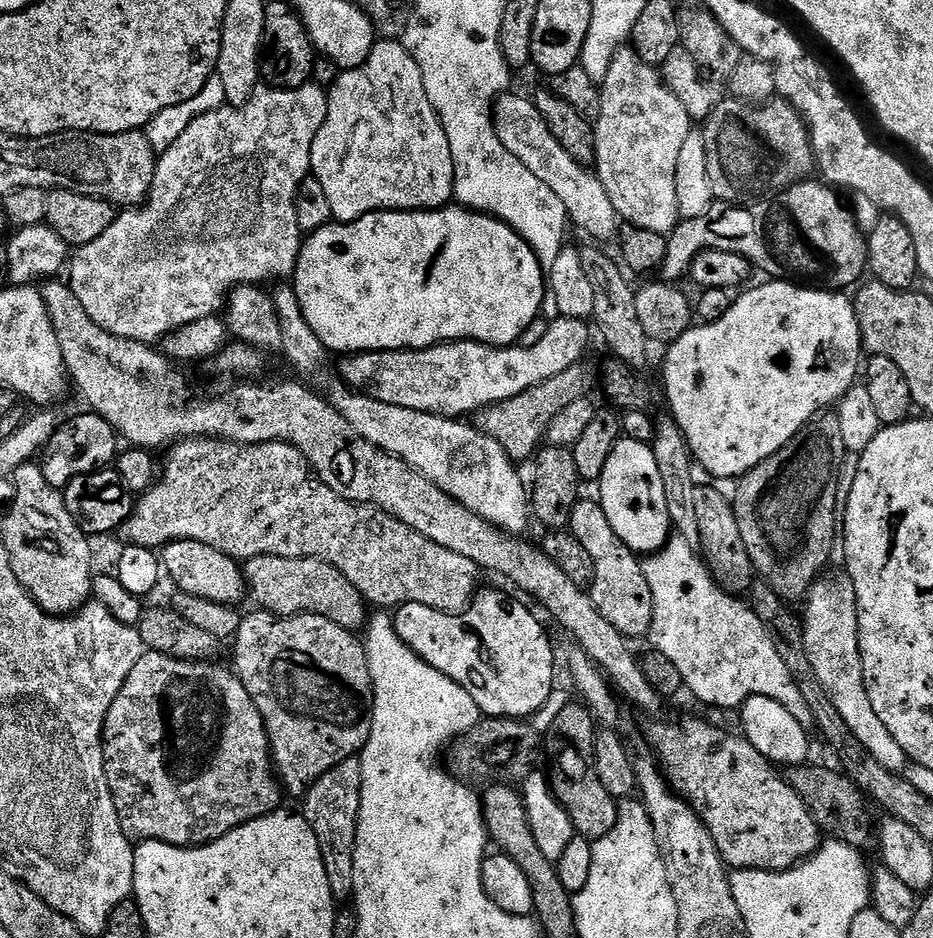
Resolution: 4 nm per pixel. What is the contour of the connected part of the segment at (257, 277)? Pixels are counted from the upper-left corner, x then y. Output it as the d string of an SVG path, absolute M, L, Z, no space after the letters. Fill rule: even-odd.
M309 82L303 84L301 88L291 90L260 86L241 108L231 106L215 108L194 118L194 122L190 122L190 126L182 130L182 138L178 138L174 146L159 153L156 173L143 203L139 206L125 207L117 215L116 221L101 236L94 238L94 242L81 244L71 253L66 276L70 281L72 293L76 295L78 302L82 302L90 319L110 334L127 340L141 340L143 344L155 345L174 330L190 322L198 322L198 318L217 315L225 307L228 293L233 288L238 288L242 284L260 286L265 283L263 280L268 280L271 276L276 279L276 282L287 281L296 271L302 243L302 233L296 213L298 186L312 171L312 143L318 130L322 130L322 122L326 122L327 113L328 92L321 85Z

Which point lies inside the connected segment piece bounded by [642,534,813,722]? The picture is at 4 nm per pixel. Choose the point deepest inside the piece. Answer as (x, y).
(725, 654)

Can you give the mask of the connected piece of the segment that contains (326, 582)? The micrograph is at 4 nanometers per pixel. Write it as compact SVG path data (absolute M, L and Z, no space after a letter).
M256 556L242 564L244 583L250 596L256 599L255 607L274 616L301 616L310 613L337 622L344 629L359 631L365 627L368 606L360 591L338 569L324 560L308 558L282 558L281 556Z

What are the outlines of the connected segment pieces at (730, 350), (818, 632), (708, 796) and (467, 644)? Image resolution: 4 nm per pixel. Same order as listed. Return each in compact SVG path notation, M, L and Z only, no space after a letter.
M771 282L761 288L749 287L749 292L741 291L736 301L734 299L727 305L724 317L718 318L712 323L701 323L692 326L688 332L682 334L676 341L667 345L668 353L664 356L664 392L668 395L670 415L682 430L686 442L692 451L693 461L700 464L712 476L720 480L732 480L745 476L750 469L758 466L766 458L778 454L794 434L803 430L811 420L816 419L821 410L828 410L857 383L858 373L862 368L862 345L860 343L860 323L856 317L856 305L851 299L844 297L845 293L840 290L825 290L819 286L801 286L796 282Z
M825 571L816 577L802 604L806 655L814 665L814 674L818 674L818 682L822 682L830 701L834 702L835 709L842 714L851 736L858 738L879 764L896 774L905 767L906 757L902 746L894 742L894 734L890 734L890 730L882 726L882 718L874 714L870 694L866 694L866 678L862 670L862 650L858 630L858 594L854 594L854 582L847 571L832 571Z
M704 720L652 724L648 728L648 744L653 748L651 751L668 785L700 815L700 821L710 830L720 856L729 869L753 868L763 872L784 872L816 853L822 844L822 833L806 802L788 783L781 769L768 761L761 752L754 750L744 735L733 732L715 728Z
M488 588L477 591L472 603L463 612L439 612L430 606L421 604L402 604L395 609L396 633L398 638L418 658L422 658L434 670L446 674L480 707L481 713L488 718L506 720L524 720L531 718L547 702L553 692L552 679L558 656L552 653L552 644L548 641L548 632L540 625L540 620L524 604L511 600L504 592L495 592Z

